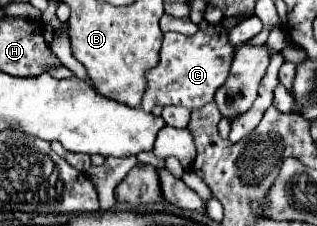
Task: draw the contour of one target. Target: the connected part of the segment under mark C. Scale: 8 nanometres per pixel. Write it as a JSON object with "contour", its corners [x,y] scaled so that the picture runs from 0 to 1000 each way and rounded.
{"contour":[[[697,97],[659,106],[653,133],[621,133],[609,159],[527,142],[514,168],[508,274],[464,327],[464,407],[451,425],[445,478],[476,496],[489,460],[552,460],[596,487],[628,487],[640,460],[672,451],[685,389],[710,372],[735,248],[741,204],[722,186],[722,133]]]}

